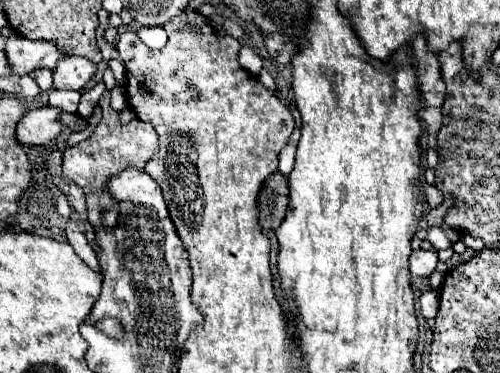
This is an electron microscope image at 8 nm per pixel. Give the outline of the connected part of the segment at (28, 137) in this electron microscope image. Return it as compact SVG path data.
M43 106L25 114L25 118L17 126L17 138L23 146L41 146L49 144L59 136L63 124L59 122L59 114L63 110L55 106Z

